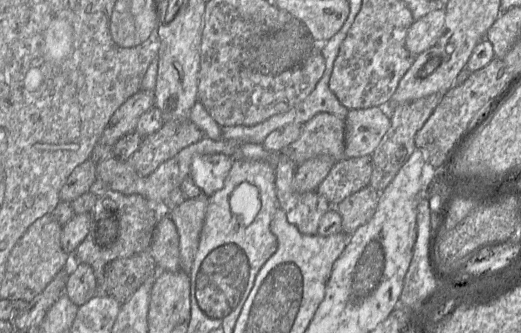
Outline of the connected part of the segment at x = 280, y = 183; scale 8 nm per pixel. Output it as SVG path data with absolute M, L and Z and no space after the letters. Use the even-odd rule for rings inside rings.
M279 153L275 168L275 188L278 208L281 208L290 224L305 235L318 234L321 217L331 204L317 191L298 193L293 188L297 166L284 154Z

